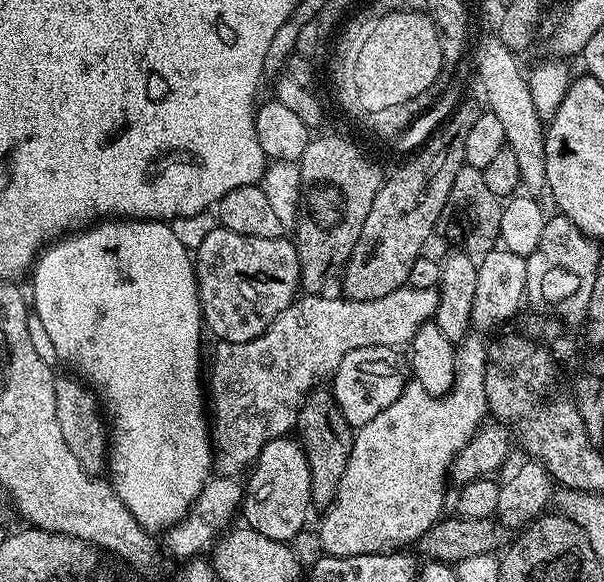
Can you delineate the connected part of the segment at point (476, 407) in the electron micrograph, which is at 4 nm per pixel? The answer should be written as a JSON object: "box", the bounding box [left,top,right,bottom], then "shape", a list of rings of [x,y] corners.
{"box":[318,333,488,557],"shape":[[[471,333],[466,336],[465,339],[462,340],[460,346],[457,348],[458,353],[458,364],[456,365],[456,377],[454,378],[454,390],[449,395],[433,395],[432,393],[428,393],[428,389],[424,389],[424,385],[420,385],[419,383],[415,383],[413,381],[407,382],[408,385],[406,387],[403,386],[401,390],[399,390],[398,395],[396,398],[390,400],[390,404],[387,405],[384,409],[380,409],[380,413],[376,413],[376,417],[372,417],[372,421],[368,421],[364,426],[357,428],[355,437],[354,437],[354,444],[352,445],[352,453],[348,457],[348,465],[346,466],[346,475],[340,481],[340,489],[336,493],[336,497],[332,500],[329,507],[325,508],[324,514],[326,515],[322,519],[322,524],[318,527],[318,543],[322,546],[321,550],[328,555],[335,555],[336,557],[352,557],[353,555],[377,555],[379,553],[386,553],[389,552],[391,549],[402,549],[405,543],[410,543],[410,545],[415,544],[418,538],[423,535],[427,531],[429,527],[433,527],[435,523],[438,522],[439,519],[443,518],[444,511],[442,511],[442,494],[446,491],[446,485],[448,486],[448,476],[450,474],[450,467],[453,465],[453,461],[457,454],[460,453],[461,449],[470,438],[473,437],[475,431],[482,427],[484,420],[487,418],[488,415],[488,408],[486,406],[486,394],[484,393],[484,381],[486,380],[486,352],[488,350],[488,343],[487,340],[482,340],[483,337],[481,334],[478,333]]]}

